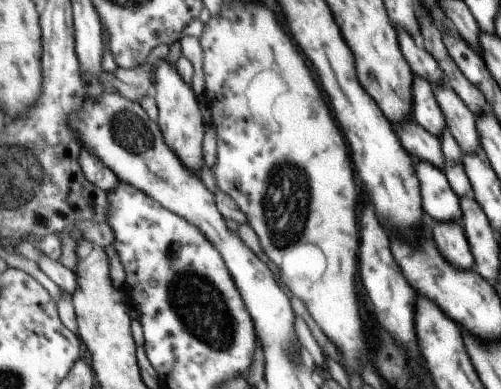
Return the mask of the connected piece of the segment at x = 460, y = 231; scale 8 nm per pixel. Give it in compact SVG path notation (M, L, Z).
M461 221L437 222L433 226L433 238L437 242L437 250L441 250L441 254L453 262L453 266L461 270L475 268L475 259Z

